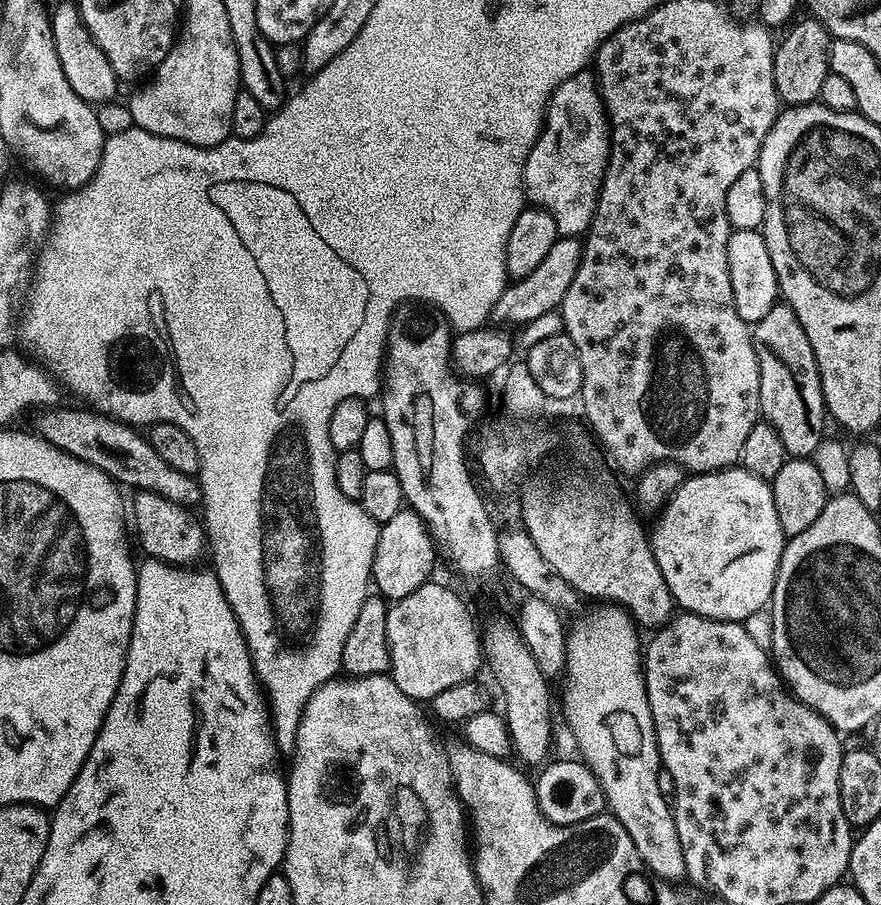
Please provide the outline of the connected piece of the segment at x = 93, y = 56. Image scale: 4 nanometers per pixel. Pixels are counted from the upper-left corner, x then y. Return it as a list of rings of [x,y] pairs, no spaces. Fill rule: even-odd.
[[[75,3],[60,4],[56,10],[54,8],[51,11],[50,15],[58,60],[62,62],[62,70],[66,73],[66,82],[70,82],[74,94],[78,94],[78,98],[82,98],[93,106],[115,101],[118,78],[114,74],[114,66],[110,66],[110,61],[106,59],[106,54],[102,54],[98,42],[94,42],[90,30],[86,30],[79,7]]]

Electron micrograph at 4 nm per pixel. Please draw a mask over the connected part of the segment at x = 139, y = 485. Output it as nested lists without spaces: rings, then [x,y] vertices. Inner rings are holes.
[[[60,406],[39,413],[35,431],[46,442],[58,446],[66,454],[86,462],[90,466],[98,466],[111,480],[125,489],[139,490],[162,494],[162,498],[170,498],[170,502],[178,502],[178,506],[189,510],[201,503],[200,481],[196,476],[182,474],[182,470],[174,470],[150,446],[147,435],[140,436],[135,427],[124,424],[103,412],[91,410],[89,407],[64,408]]]

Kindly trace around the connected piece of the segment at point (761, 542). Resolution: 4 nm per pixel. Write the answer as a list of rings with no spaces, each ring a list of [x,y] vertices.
[[[743,466],[719,468],[716,472],[692,474],[685,479],[683,484],[678,486],[678,490],[673,496],[669,497],[664,507],[659,509],[655,519],[656,518],[656,525],[653,526],[652,532],[650,528],[652,554],[658,562],[658,570],[662,570],[662,578],[666,578],[666,586],[670,590],[673,601],[675,601],[683,611],[693,612],[695,616],[705,616],[711,620],[734,620],[743,622],[748,619],[754,611],[769,607],[772,599],[772,591],[774,590],[774,582],[778,574],[778,566],[782,558],[782,550],[786,543],[784,531],[778,522],[778,510],[774,510],[772,486],[769,481],[750,474]]]

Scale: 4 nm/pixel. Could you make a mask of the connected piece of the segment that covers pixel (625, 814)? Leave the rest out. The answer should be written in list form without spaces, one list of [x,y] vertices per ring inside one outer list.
[[[596,606],[592,613],[586,617],[579,625],[571,625],[568,632],[568,641],[566,642],[566,662],[564,663],[564,675],[562,683],[564,683],[564,720],[568,723],[568,728],[572,731],[572,736],[576,739],[576,748],[579,759],[587,764],[588,769],[595,774],[598,782],[604,791],[606,808],[611,815],[616,817],[618,822],[622,822],[622,826],[626,830],[626,834],[630,834],[630,838],[634,842],[634,850],[638,850],[638,854],[642,858],[642,862],[648,868],[653,876],[657,876],[660,880],[669,882],[683,881],[685,879],[684,871],[686,870],[686,862],[682,858],[682,842],[678,842],[678,830],[676,823],[672,817],[670,801],[662,798],[662,790],[658,790],[658,774],[662,771],[660,762],[660,751],[656,745],[656,731],[654,730],[654,722],[650,714],[650,706],[648,705],[648,695],[646,694],[646,686],[644,685],[644,673],[642,671],[642,640],[640,644],[641,633],[638,631],[636,622],[622,608],[615,606]]]

